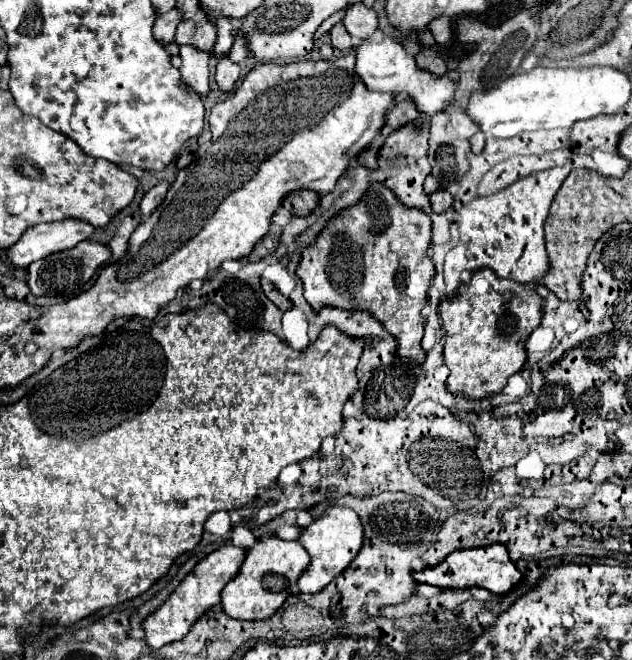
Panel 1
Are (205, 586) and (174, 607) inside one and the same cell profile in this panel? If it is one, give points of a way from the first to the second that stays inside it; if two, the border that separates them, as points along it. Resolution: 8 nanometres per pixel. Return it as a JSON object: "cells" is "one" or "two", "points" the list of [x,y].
{"cells":"one","points":[[201,592]]}

